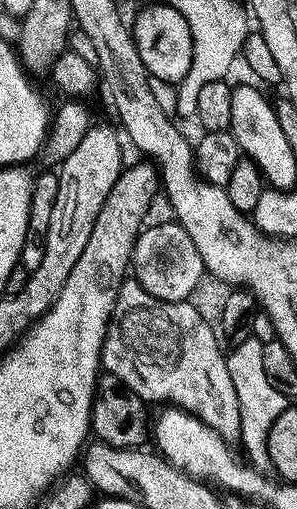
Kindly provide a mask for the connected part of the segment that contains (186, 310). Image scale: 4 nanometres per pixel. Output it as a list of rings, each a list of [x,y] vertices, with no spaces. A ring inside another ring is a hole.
[[[153,301],[147,302],[147,307],[134,307],[131,311],[123,310],[121,314],[117,316],[116,322],[110,328],[110,334],[106,336],[106,347],[102,351],[102,365],[103,368],[113,378],[118,379],[126,387],[132,389],[132,393],[136,393],[140,398],[147,403],[147,405],[154,405],[154,403],[166,403],[162,405],[173,405],[179,411],[186,411],[190,415],[196,416],[203,421],[215,421],[214,419],[233,419],[238,421],[241,417],[240,401],[237,397],[236,388],[232,383],[232,376],[228,369],[228,359],[222,351],[223,344],[220,342],[219,332],[209,327],[206,324],[206,319],[197,311],[193,306],[193,302],[187,301],[184,303],[155,303]]]

